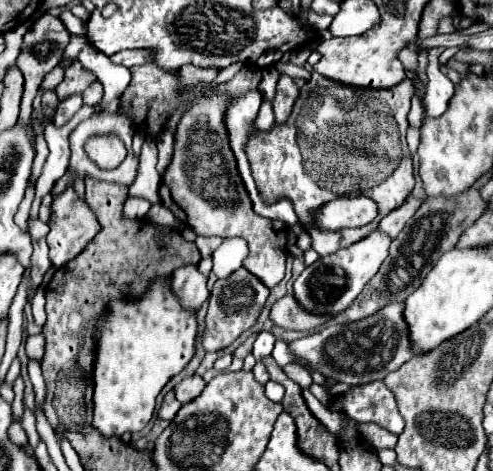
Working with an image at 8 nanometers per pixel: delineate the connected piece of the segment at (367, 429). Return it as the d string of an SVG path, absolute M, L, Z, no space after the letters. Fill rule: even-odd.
M365 423L365 425L359 425L359 431L361 431L361 437L367 443L371 443L375 449L395 449L395 445L397 445L397 437L385 429L381 429L379 425Z

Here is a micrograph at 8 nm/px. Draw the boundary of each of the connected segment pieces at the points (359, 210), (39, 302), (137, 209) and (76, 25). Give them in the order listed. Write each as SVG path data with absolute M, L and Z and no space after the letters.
M337 197L331 203L317 209L313 221L321 229L361 227L377 217L377 205L369 197Z
M37 287L37 293L31 299L31 311L35 325L45 325L45 289Z
M129 197L125 203L125 217L129 219L143 219L147 215L147 211L151 209L151 203L147 199L139 199L139 197Z
M63 11L63 13L59 15L59 19L65 23L65 27L67 27L67 31L69 31L71 35L85 37L85 21L81 21L79 17L75 17L71 11Z

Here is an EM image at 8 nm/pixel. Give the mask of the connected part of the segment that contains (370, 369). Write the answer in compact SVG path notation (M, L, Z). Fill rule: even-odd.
M389 303L365 319L345 325L329 325L319 333L289 343L289 347L297 357L309 361L313 369L319 369L325 377L333 377L345 385L361 385L385 379L387 373L399 369L405 361L411 359L409 327L405 327L403 309L403 303Z

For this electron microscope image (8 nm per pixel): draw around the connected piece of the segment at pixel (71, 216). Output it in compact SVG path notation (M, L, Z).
M67 189L63 195L57 195L53 199L51 205L53 217L51 217L51 231L47 235L47 245L49 245L49 259L55 267L61 267L65 263L69 263L74 259L88 243L99 233L101 225L97 221L97 217L93 215L93 211L87 207L87 203L83 199L79 199L75 195L73 189Z

